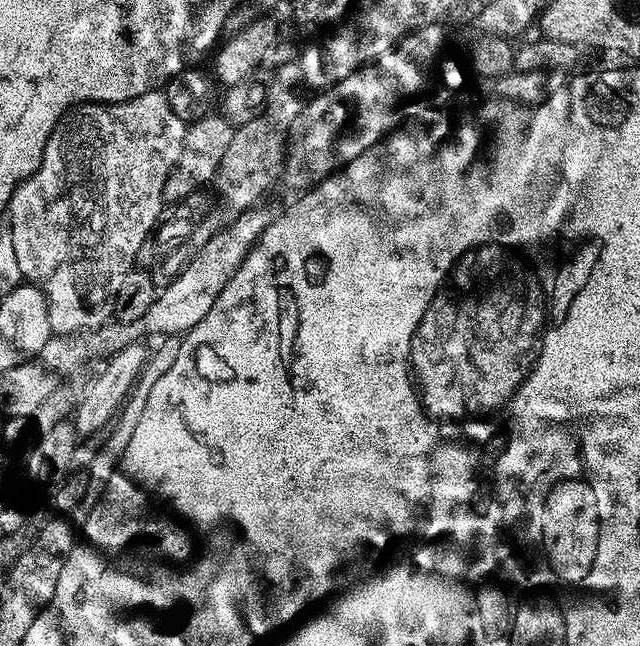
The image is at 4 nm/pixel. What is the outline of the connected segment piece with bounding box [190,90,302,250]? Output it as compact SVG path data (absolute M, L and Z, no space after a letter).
M280 90L276 97L269 99L254 118L247 120L233 131L230 146L222 154L222 160L216 167L216 208L212 208L204 217L197 219L192 226L190 244L193 249L200 248L210 238L230 226L239 215L248 208L255 208L261 203L264 191L278 178L278 170L284 167L284 153L288 143L288 131L298 118L302 100L295 96L295 91Z

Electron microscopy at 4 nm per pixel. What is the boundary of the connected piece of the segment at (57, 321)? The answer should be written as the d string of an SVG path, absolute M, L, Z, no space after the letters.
M163 91L147 92L133 100L118 102L117 104L77 104L75 109L69 111L66 116L66 125L57 127L53 137L48 141L46 154L41 156L40 164L36 171L29 176L23 184L19 184L12 200L6 209L7 223L11 225L13 232L13 250L17 258L16 272L24 275L27 283L37 287L44 293L44 300L48 304L48 317L53 333L61 336L83 334L92 328L99 328L101 324L107 324L113 319L112 304L118 294L118 286L122 286L122 278L128 272L133 271L139 247L147 243L154 229L161 223L160 211L166 207L166 201L162 195L164 183L174 166L178 162L178 154L182 154L184 145L184 133L186 122L170 110L170 102L166 102Z

